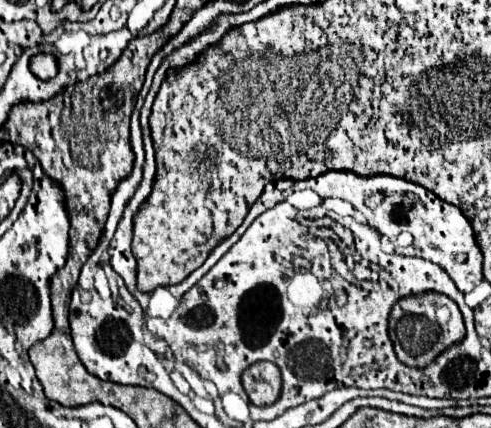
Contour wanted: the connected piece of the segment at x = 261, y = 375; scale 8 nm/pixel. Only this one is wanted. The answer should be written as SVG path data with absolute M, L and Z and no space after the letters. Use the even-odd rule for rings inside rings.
M259 361L251 365L243 373L241 381L253 405L259 405L259 407L273 405L281 395L281 373L275 363Z

